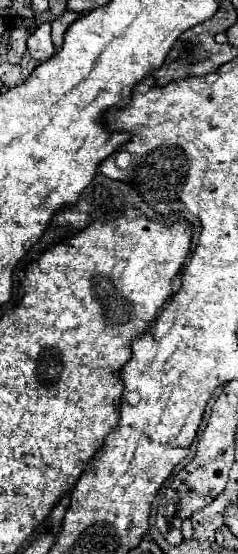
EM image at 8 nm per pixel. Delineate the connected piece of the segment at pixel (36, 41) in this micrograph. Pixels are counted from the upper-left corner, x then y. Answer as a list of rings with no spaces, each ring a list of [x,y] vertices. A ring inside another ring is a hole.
[[[44,22],[40,24],[28,38],[28,52],[32,58],[44,62],[48,60],[56,50],[54,50],[54,44],[50,40],[50,24]]]

